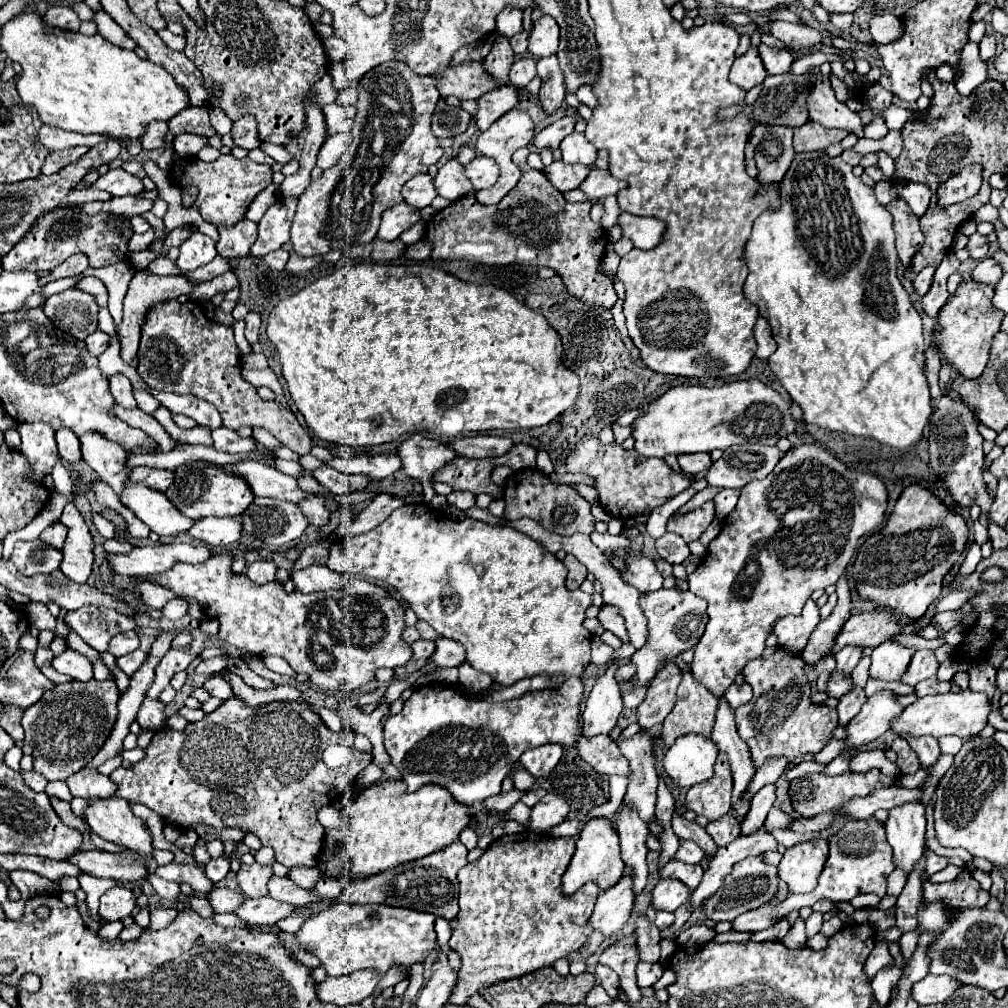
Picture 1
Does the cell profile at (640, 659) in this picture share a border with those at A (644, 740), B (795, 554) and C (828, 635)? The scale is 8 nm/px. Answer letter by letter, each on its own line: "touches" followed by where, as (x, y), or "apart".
A: apart
B: touches (706, 614)
C: apart

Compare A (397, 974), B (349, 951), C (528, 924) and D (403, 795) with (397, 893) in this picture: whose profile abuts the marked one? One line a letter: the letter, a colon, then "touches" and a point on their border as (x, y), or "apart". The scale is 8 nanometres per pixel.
A: apart
B: touches (395, 906)
C: touches (457, 889)
D: touches (405, 862)

